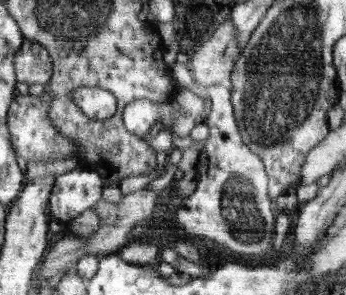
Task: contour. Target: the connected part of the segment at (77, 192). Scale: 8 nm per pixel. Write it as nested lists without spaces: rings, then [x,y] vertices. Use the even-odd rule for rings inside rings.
[[[85,166],[55,177],[49,195],[49,212],[60,221],[68,222],[82,212],[95,207],[102,200],[104,182],[95,172]]]

